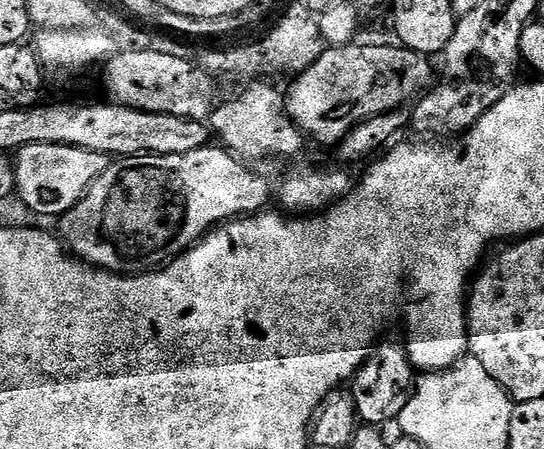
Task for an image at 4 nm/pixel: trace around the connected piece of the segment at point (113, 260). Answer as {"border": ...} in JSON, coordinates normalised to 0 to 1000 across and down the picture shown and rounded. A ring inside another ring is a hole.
{"border":[[[410,323],[366,327],[318,345],[230,345],[200,361],[165,421],[119,479],[108,481],[107,523],[142,577],[178,599],[248,612],[292,599],[338,566],[392,506],[423,488],[469,474],[493,443],[493,399],[461,381],[458,365]]]}

